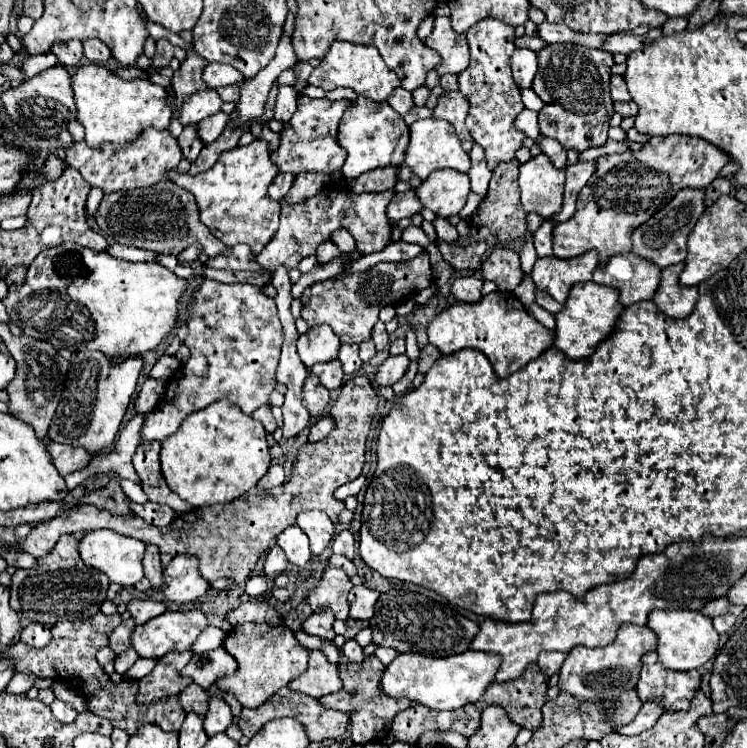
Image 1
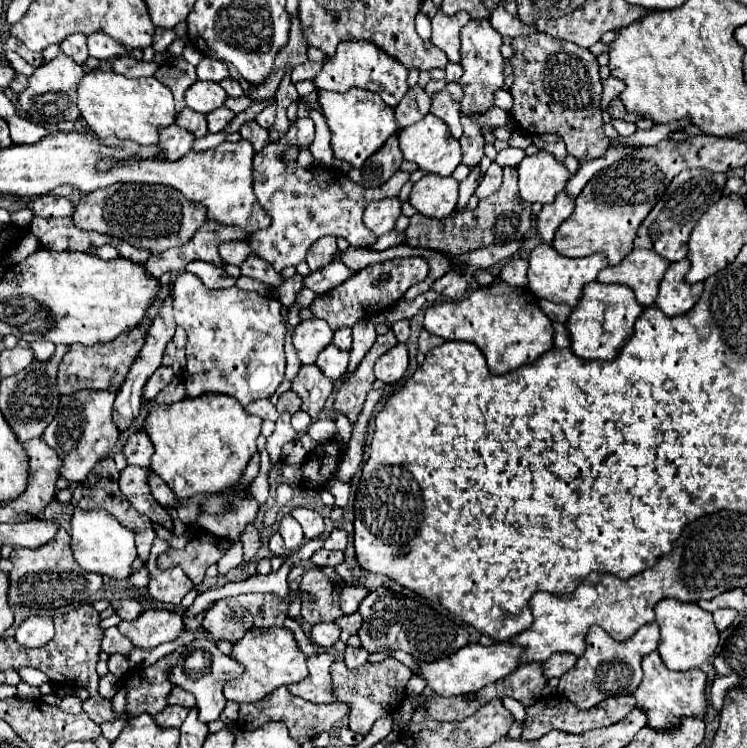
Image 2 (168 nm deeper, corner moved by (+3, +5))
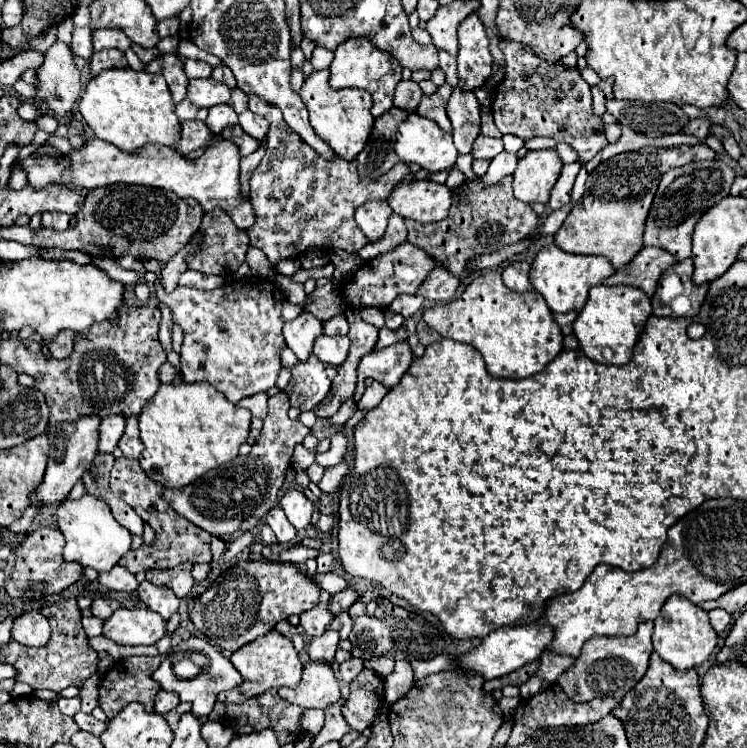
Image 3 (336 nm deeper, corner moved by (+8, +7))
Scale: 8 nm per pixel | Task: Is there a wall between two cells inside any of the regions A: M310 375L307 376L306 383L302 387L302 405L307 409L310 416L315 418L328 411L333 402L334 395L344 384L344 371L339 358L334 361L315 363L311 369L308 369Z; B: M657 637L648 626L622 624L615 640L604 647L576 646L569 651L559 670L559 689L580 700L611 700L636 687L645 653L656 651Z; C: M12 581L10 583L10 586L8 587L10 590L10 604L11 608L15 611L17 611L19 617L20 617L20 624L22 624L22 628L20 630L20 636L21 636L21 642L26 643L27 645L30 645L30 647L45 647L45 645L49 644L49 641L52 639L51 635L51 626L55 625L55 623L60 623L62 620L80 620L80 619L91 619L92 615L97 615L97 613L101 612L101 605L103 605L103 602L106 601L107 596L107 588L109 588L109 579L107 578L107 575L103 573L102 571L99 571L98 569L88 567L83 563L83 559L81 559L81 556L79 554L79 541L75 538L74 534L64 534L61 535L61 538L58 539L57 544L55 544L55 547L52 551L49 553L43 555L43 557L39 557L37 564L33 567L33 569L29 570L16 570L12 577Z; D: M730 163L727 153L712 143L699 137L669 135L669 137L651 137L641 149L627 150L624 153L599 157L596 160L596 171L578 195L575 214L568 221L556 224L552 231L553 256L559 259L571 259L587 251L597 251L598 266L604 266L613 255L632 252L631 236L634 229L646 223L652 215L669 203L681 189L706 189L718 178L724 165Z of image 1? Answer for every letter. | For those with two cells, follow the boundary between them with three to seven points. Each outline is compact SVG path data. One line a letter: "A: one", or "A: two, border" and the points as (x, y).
A: two, border (310, 374), (312, 373), (322, 385), (333, 393)
B: one
C: two, border (23, 627), (31, 621), (41, 622), (50, 627)
D: one

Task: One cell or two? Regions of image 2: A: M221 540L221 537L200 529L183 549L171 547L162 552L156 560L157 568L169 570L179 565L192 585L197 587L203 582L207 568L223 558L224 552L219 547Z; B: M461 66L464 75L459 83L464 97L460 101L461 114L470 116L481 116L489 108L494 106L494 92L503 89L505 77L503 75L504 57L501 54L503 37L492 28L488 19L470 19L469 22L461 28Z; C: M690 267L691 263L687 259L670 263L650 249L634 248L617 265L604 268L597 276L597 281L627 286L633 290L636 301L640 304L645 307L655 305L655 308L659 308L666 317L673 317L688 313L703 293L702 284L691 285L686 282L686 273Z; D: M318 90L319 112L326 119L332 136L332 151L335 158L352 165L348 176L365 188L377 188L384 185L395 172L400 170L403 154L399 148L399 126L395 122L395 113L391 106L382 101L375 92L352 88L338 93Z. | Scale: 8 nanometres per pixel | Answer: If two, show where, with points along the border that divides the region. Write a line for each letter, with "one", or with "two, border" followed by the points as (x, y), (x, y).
A: one
B: one
C: two, border (670, 263), (665, 269), (658, 286), (658, 293), (653, 301), (654, 304)
D: two, border (397, 132), (363, 164), (353, 169)

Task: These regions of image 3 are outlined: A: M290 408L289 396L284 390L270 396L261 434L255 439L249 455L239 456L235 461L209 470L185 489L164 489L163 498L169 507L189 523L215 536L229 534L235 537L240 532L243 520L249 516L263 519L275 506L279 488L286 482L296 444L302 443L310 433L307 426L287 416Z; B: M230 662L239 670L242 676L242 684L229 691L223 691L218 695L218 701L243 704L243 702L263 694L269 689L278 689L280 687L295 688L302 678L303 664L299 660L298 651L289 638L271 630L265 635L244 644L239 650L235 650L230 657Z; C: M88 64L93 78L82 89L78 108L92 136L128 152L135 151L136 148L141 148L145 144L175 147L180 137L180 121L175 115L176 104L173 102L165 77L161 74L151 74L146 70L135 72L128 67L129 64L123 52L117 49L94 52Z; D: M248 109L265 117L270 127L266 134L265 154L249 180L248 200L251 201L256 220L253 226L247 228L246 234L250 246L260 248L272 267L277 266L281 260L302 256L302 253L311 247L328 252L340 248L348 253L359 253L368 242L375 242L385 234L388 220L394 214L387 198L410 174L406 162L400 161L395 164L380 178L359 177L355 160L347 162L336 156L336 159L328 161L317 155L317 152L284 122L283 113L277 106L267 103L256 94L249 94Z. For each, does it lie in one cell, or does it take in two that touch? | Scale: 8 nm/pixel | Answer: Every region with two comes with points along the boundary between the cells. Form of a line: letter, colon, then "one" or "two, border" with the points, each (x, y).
A: one
B: one
C: two, border (128, 67), (105, 69), (93, 77)
D: two, border (386, 200), (373, 199), (365, 201), (354, 212), (353, 217), (356, 225), (369, 241)

